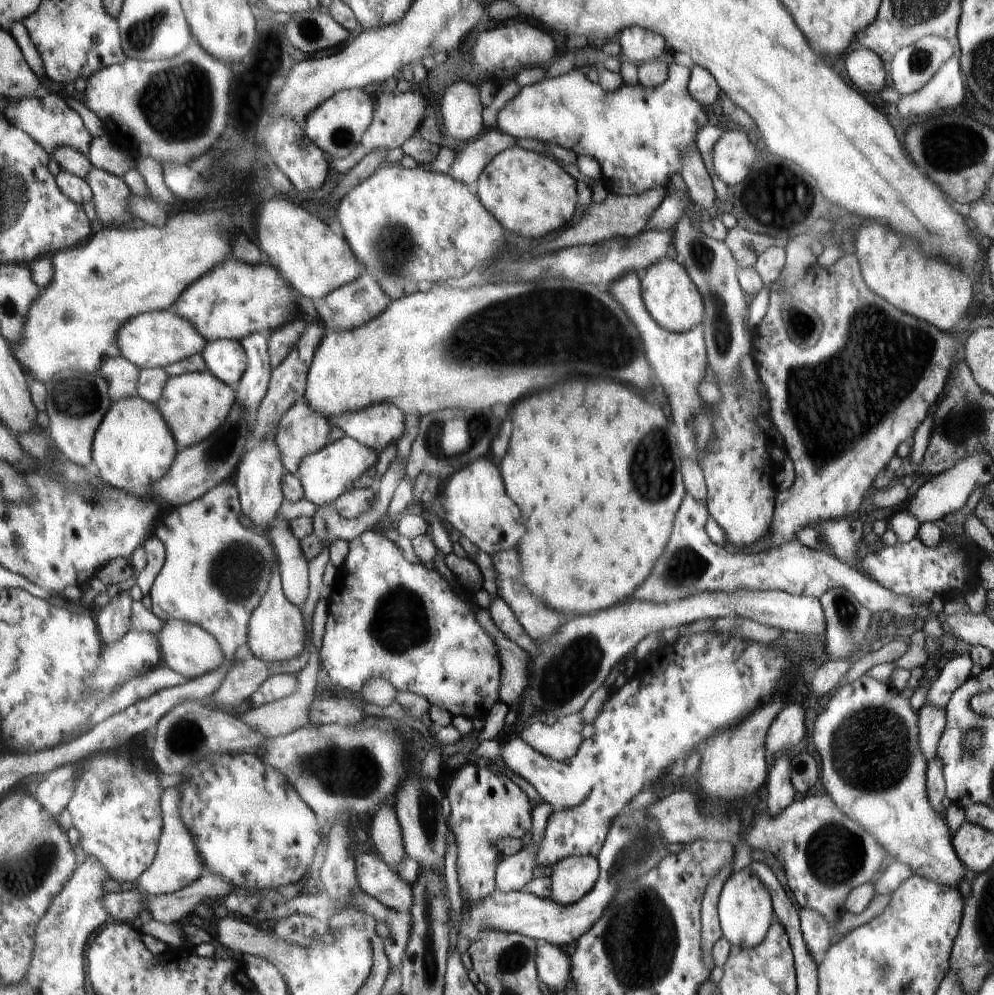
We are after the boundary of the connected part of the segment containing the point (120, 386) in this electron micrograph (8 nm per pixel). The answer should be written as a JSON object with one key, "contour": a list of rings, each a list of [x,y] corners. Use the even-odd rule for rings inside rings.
{"contour":[[[120,356],[106,360],[100,374],[109,381],[109,391],[115,402],[137,394],[139,372],[129,358]]]}

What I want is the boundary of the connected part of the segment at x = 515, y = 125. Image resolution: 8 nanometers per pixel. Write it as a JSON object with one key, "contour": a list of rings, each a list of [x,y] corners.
{"contour":[[[673,62],[667,65],[667,79],[660,85],[654,88],[646,88],[645,86],[642,86],[640,84],[638,85],[627,85],[626,83],[623,83],[623,85],[620,86],[620,88],[614,90],[614,91],[607,91],[604,92],[600,86],[598,86],[598,83],[591,83],[589,80],[586,79],[585,74],[576,68],[572,69],[568,73],[565,73],[563,75],[557,76],[557,77],[551,77],[551,78],[545,78],[544,80],[541,80],[540,82],[531,84],[530,86],[525,86],[520,89],[520,92],[514,97],[511,98],[502,108],[496,113],[496,120],[495,120],[495,128],[490,129],[496,129],[497,131],[509,134],[510,136],[513,136],[516,140],[517,139],[536,139],[537,141],[542,141],[543,143],[552,142],[552,144],[558,144],[558,146],[562,146],[562,148],[566,148],[566,150],[572,149],[572,152],[575,152],[577,155],[582,156],[589,156],[590,158],[596,159],[601,166],[602,171],[602,180],[605,182],[606,187],[608,188],[608,192],[614,193],[621,196],[636,196],[637,194],[649,191],[650,189],[654,188],[654,184],[668,184],[670,182],[670,178],[674,176],[674,174],[678,174],[678,170],[680,170],[680,162],[683,162],[683,151],[690,147],[691,145],[694,145],[694,138],[696,138],[696,131],[700,130],[700,128],[706,126],[708,119],[706,116],[706,113],[704,110],[702,110],[702,106],[700,106],[700,103],[698,100],[696,100],[691,92],[688,92],[688,83],[689,83],[689,74],[690,74],[691,68],[688,68],[688,66],[682,66],[678,65],[677,63]]]}

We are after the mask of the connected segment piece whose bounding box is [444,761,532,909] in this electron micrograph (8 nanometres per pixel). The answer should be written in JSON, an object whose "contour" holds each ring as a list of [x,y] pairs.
{"contour":[[[471,761],[455,770],[444,793],[451,806],[449,817],[446,820],[457,844],[456,870],[463,907],[467,909],[480,904],[496,890],[493,876],[500,858],[496,843],[506,837],[522,839],[528,834],[527,830],[532,824],[532,811],[526,793],[510,778],[492,772],[490,767],[477,767]]]}

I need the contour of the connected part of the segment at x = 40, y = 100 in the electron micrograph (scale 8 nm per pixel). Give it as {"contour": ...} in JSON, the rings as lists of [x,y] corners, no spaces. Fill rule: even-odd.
{"contour":[[[46,92],[40,96],[26,98],[19,102],[10,102],[5,110],[8,120],[17,128],[31,134],[46,150],[54,156],[60,147],[72,147],[77,151],[89,154],[95,137],[84,124],[78,110],[68,105],[66,99],[58,93]]]}

